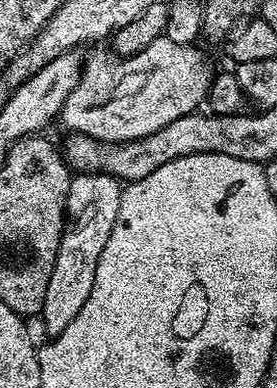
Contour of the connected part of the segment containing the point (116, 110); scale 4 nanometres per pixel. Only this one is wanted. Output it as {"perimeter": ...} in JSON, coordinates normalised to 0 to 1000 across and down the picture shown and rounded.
{"perimeter":[[[596,93],[549,103],[520,134],[491,134],[469,149],[433,149],[394,126],[368,129],[307,152],[296,193],[245,258],[224,271],[217,314],[242,325],[253,345],[300,345],[343,356],[354,366],[473,366],[520,351],[549,351],[549,340],[578,340],[621,309],[650,309],[650,299],[679,299],[718,281],[715,273],[747,260],[765,209],[765,178],[744,149],[711,129],[711,116],[635,113]]]}

